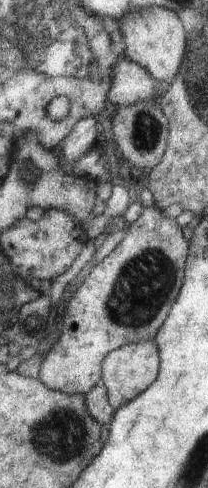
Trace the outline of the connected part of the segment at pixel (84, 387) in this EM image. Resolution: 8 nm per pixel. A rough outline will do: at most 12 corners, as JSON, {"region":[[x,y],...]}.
{"region":[[142,209],[58,303],[37,379],[86,395],[110,351],[154,341],[187,241]]}

